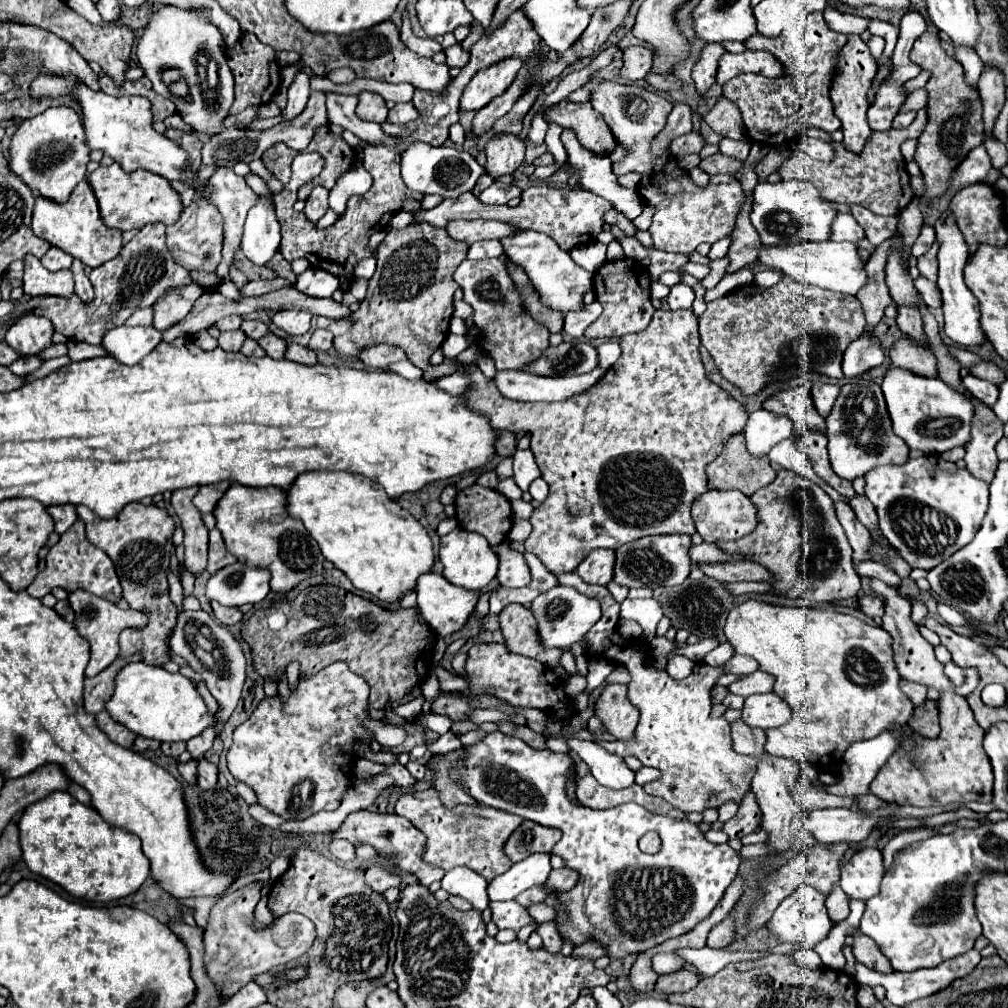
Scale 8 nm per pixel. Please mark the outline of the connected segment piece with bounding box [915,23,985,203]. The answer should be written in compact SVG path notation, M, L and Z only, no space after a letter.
M929 23L927 31L915 41L915 63L931 71L931 79L927 83L929 121L923 135L919 137L919 145L915 151L915 161L921 167L927 185L927 193L921 197L921 201L931 203L933 199L941 197L947 191L953 169L957 169L957 165L967 157L971 149L981 145L985 133L983 133L979 93L965 83L965 73L961 63L957 63L953 57L949 57L943 51L933 23Z

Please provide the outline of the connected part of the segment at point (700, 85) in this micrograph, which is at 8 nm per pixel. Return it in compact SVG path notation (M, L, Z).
M709 43L703 49L701 59L697 61L695 69L693 69L693 81L695 81L695 89L699 91L699 95L703 97L709 87L715 83L715 73L717 73L717 61L719 57L725 53L725 49L719 43Z

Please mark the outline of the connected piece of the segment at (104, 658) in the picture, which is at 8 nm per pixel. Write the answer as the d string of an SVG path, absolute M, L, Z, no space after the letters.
M75 591L69 595L69 603L71 603L71 609L75 611L73 627L91 645L91 661L85 671L87 677L95 677L97 673L101 673L105 667L109 667L119 657L119 635L123 629L129 629L129 627L143 629L147 625L147 615L143 611L119 609L111 601L105 601L101 597L93 597L91 593Z

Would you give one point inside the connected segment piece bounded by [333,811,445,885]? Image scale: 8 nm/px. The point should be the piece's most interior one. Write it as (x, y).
(391, 835)

